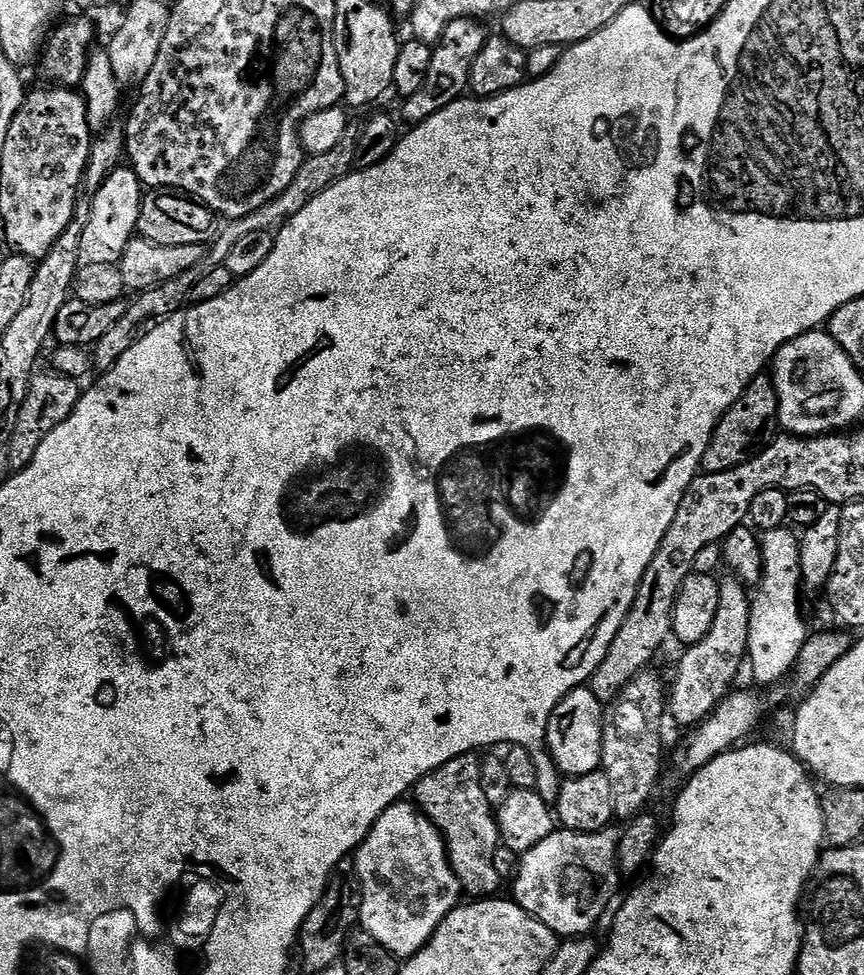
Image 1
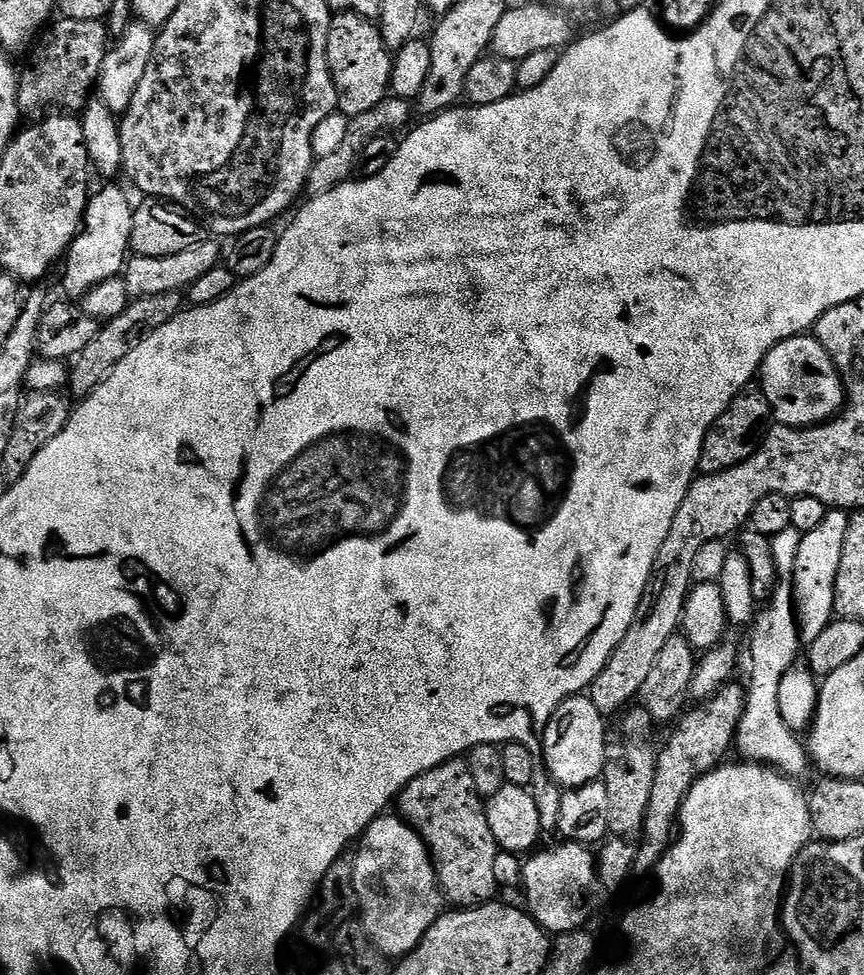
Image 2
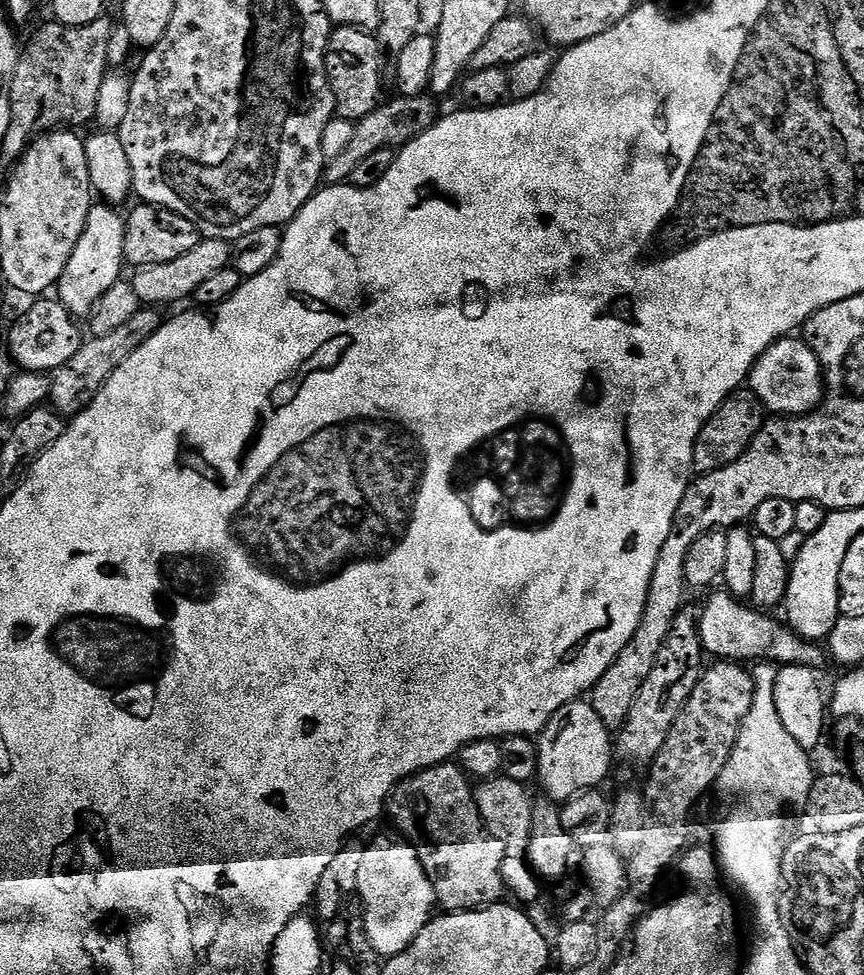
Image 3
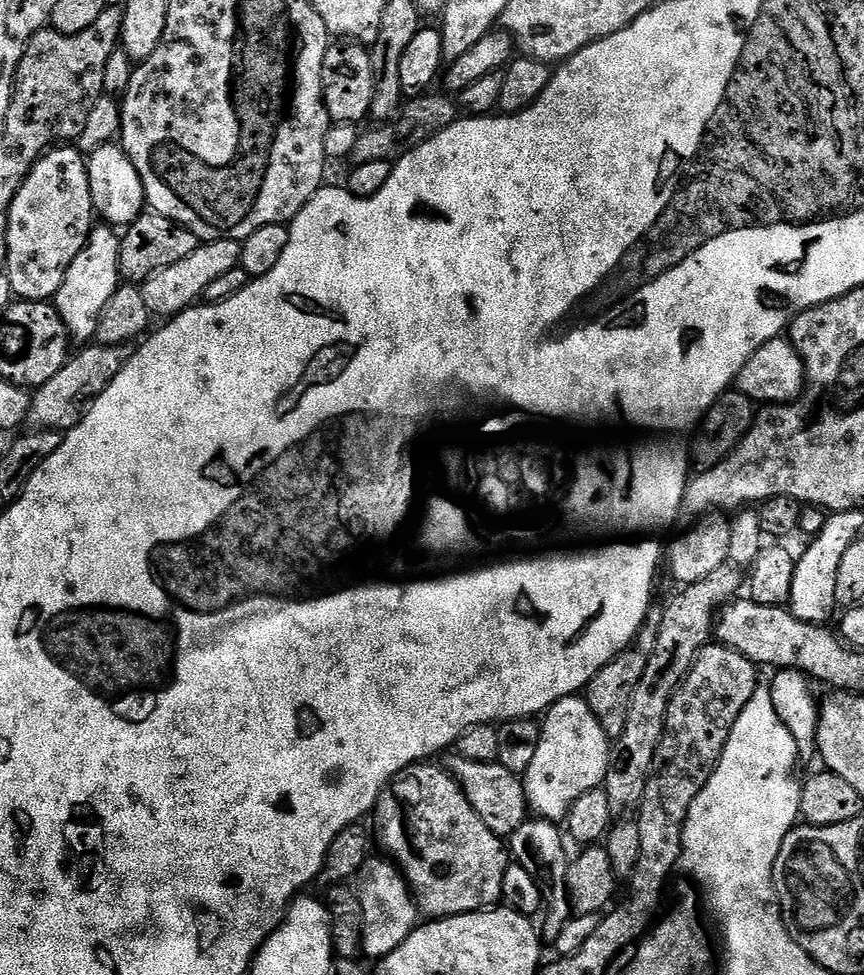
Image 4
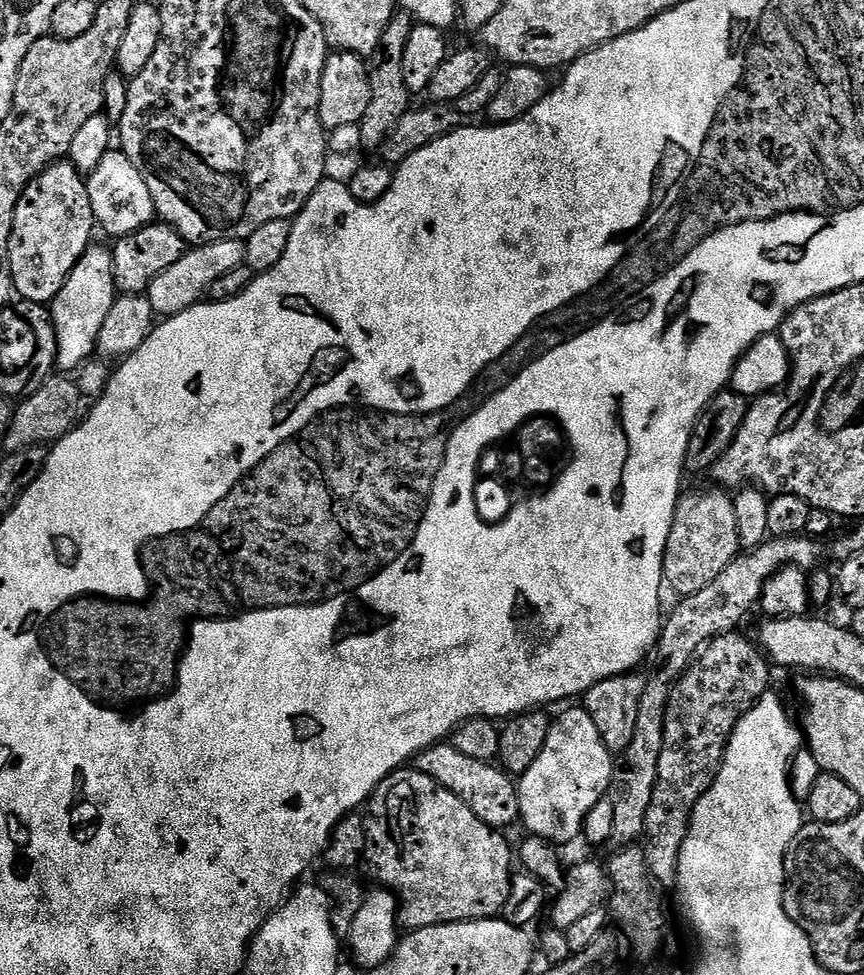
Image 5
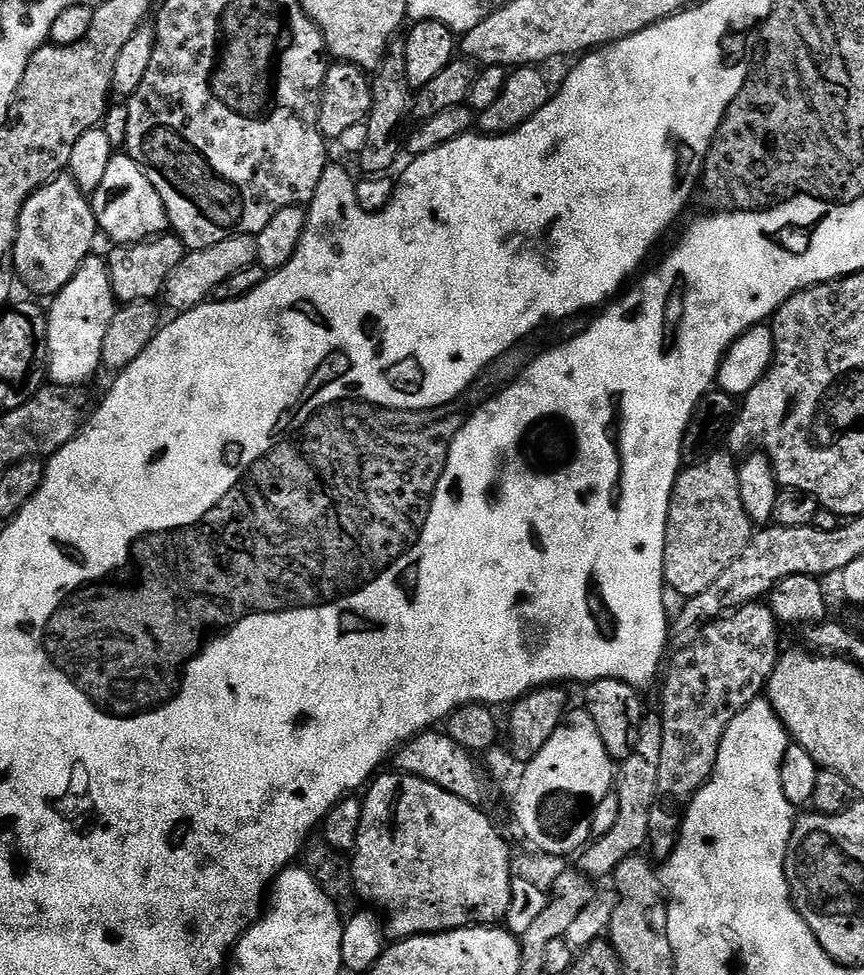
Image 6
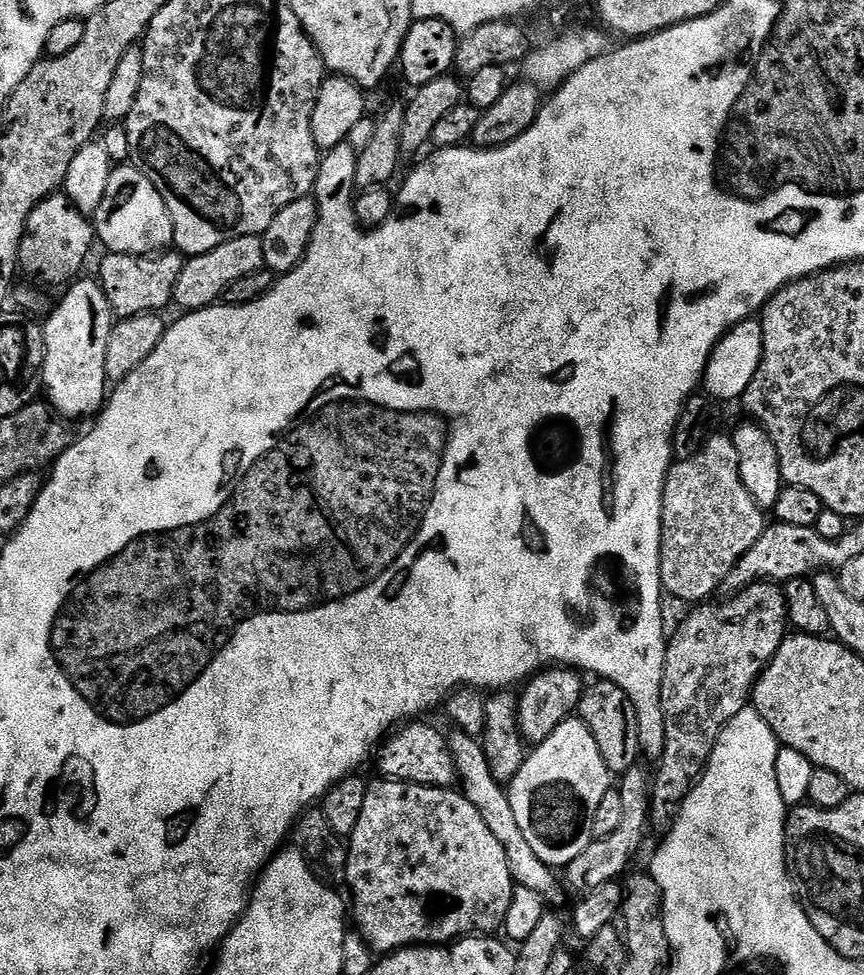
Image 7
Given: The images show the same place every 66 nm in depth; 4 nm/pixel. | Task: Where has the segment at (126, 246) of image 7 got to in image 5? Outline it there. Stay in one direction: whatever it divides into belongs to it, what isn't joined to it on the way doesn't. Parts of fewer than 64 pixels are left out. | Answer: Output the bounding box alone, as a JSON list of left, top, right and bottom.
[86,150,157,238]

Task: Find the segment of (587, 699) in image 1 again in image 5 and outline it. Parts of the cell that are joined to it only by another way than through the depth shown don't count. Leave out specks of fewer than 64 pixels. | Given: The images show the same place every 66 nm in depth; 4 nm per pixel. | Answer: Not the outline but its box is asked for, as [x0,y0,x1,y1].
[519,707,613,846]

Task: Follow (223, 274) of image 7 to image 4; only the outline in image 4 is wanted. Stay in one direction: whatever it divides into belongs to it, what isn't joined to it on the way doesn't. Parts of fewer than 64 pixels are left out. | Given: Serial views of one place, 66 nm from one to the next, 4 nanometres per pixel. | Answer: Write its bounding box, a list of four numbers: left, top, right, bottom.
[139,240,240,318]

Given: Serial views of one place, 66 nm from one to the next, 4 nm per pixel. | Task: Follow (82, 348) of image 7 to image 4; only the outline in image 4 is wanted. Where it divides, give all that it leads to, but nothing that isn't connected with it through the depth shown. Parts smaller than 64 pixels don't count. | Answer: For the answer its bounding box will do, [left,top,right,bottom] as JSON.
[54,226,121,342]

